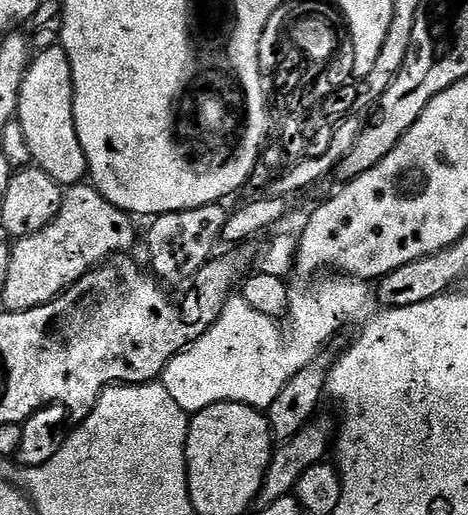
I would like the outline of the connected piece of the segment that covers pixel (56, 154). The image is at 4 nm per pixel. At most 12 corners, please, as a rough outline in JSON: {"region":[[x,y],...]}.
{"region":[[62,45],[32,57],[17,121],[34,165],[88,177]]}

